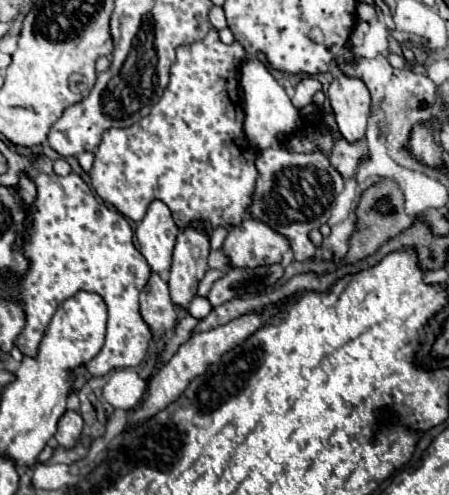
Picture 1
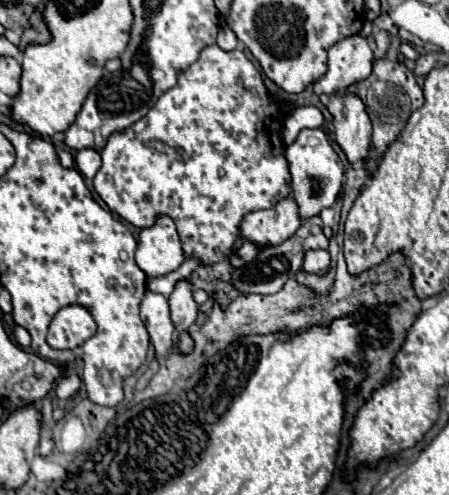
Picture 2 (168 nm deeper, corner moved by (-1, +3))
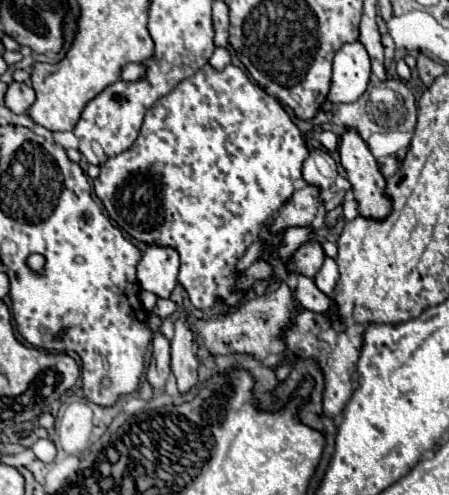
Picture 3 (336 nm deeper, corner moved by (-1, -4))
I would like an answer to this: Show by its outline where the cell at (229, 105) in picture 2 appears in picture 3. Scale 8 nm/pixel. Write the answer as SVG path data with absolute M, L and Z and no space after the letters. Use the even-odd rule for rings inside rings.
M205 65L147 111L135 145L101 165L93 189L119 229L147 245L171 245L179 253L179 283L185 287L193 307L205 311L222 301L236 308L247 293L234 291L233 283L243 275L237 271L237 261L259 239L263 223L293 195L293 181L301 177L307 155L309 149L301 131L275 97L267 95L235 65L227 65L223 71Z

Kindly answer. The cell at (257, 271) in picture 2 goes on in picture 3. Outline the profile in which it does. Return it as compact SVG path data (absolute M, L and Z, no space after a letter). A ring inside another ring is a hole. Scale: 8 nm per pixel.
M309 241L305 245L301 245L297 251L295 251L295 259L289 261L287 269L291 269L293 273L301 273L305 277L315 277L319 267L323 265L323 249L317 241Z

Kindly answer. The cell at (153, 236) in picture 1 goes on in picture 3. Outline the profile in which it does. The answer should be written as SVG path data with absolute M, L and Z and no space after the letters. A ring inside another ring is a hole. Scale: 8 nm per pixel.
M147 247L137 265L137 281L141 289L155 293L159 299L167 299L177 283L179 255L169 247Z

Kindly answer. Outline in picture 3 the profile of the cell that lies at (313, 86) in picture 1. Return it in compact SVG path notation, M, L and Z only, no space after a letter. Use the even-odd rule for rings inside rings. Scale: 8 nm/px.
M355 41L355 43L343 45L333 59L333 79L331 79L329 101L335 105L353 103L365 93L369 75L371 75L371 65L363 43Z

